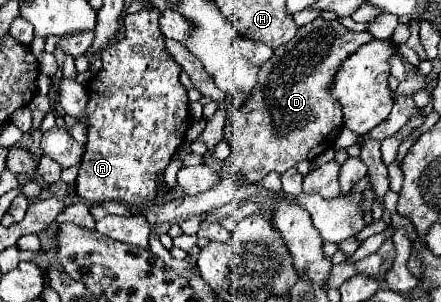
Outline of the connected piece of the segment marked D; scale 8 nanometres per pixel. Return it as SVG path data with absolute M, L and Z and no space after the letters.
M314 20L298 30L292 42L274 50L274 56L262 64L258 84L244 106L234 110L234 146L230 160L234 158L234 172L244 176L248 182L260 182L268 172L282 174L302 160L314 160L324 150L334 146L336 136L342 130L342 108L332 96L332 80L340 70L340 64L352 56L362 44L374 40L370 32L352 32L336 20Z

